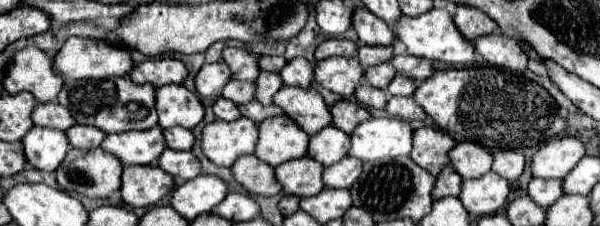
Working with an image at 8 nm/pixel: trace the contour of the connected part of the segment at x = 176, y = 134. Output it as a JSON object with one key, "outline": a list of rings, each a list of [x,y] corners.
{"outline":[[[176,126],[164,130],[164,136],[168,142],[168,148],[172,148],[172,150],[190,150],[194,146],[194,140],[196,140],[192,130],[176,128]]]}

